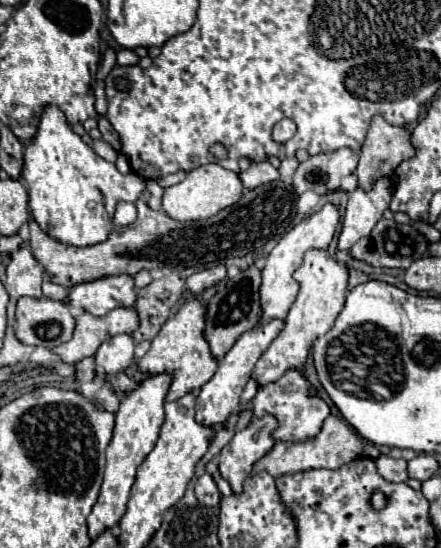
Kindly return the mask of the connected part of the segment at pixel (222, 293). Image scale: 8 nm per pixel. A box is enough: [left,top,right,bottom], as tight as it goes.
[205,264,261,360]

